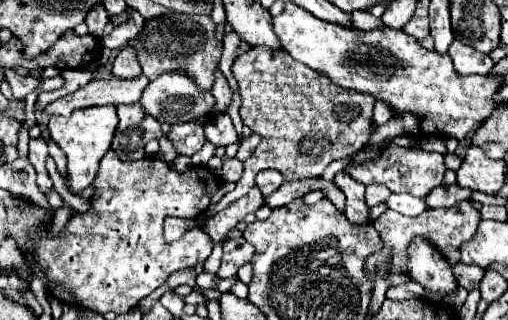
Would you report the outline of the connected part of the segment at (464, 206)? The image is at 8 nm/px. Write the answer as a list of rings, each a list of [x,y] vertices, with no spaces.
[[[467,199],[467,201],[459,201],[455,203],[453,207],[449,209],[427,209],[423,211],[423,215],[419,217],[405,217],[405,215],[399,215],[395,211],[385,211],[381,217],[377,217],[373,221],[373,227],[379,231],[381,235],[381,241],[383,241],[383,247],[369,255],[367,257],[367,263],[365,263],[365,275],[375,281],[377,277],[377,267],[379,263],[391,263],[391,269],[387,271],[385,275],[385,281],[389,287],[399,287],[399,285],[405,285],[405,283],[411,283],[411,275],[407,273],[407,263],[409,263],[409,245],[413,243],[415,237],[423,237],[427,239],[443,257],[445,261],[455,267],[461,263],[461,253],[459,253],[459,247],[461,243],[469,241],[475,233],[477,233],[477,227],[481,223],[481,217],[479,217],[479,211],[473,207],[473,203]]]

